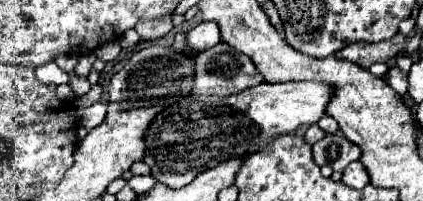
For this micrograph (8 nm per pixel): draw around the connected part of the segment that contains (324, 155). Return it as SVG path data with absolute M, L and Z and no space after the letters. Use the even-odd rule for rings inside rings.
M326 134L312 146L318 166L328 164L332 170L344 170L350 162L360 160L360 148L346 140L342 134Z

